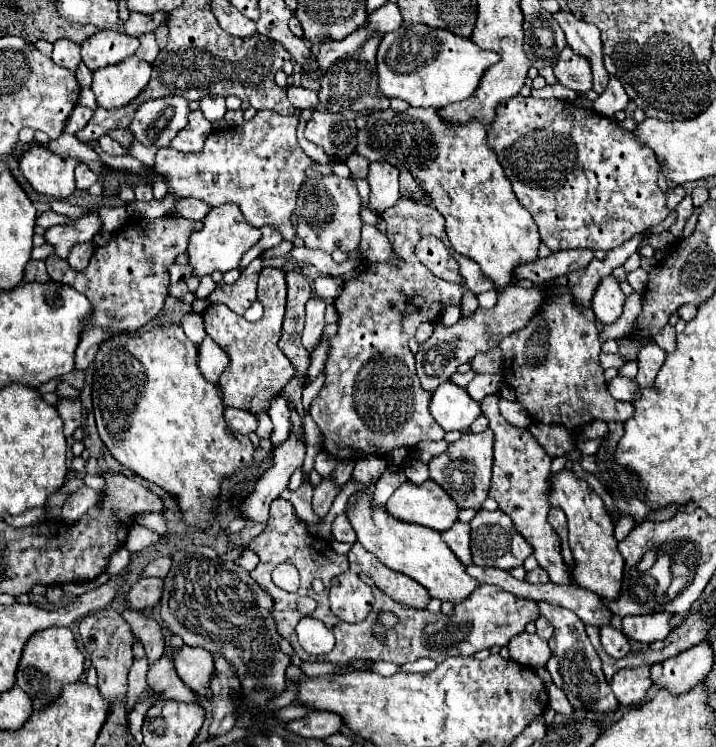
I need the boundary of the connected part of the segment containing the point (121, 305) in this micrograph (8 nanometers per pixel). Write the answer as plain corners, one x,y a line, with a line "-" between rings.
184,217
142,219
136,225
128,225
126,233
116,231
108,245
98,246
88,267
78,273
66,260
61,260
54,254
45,260
51,279
60,283
64,281
72,289
78,289
88,297
92,305
90,315
82,321
84,329
74,357
76,371
86,371
90,367
98,345
106,339
106,333
112,335
118,331
138,331
160,313
170,285
166,269
174,263
176,255
186,251
188,237
198,229
202,229
202,221
190,221

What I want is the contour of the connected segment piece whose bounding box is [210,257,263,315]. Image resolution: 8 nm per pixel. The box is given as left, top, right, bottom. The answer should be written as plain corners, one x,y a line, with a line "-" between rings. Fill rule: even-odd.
256,257
240,275
240,279
234,285
224,285
216,289
210,297
212,303
224,303
228,305
234,313
244,315
244,311
256,301
256,285
258,285
258,275
263,268
262,259
-
220,293
224,299
220,299

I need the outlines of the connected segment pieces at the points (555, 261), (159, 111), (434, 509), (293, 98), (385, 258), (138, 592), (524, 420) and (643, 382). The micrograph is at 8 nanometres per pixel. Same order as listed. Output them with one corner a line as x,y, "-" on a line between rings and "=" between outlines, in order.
566,249
556,251
548,257
538,257
532,263
522,263
514,269
514,281
530,279
532,283
544,283
552,281
556,277
562,277
568,271
584,269
594,259
594,251
590,249
=
170,95
150,99
136,109
128,129
142,145
154,145
158,149
168,147
176,133
186,125
188,113
188,101
182,97
=
432,479
422,485
404,481
386,503
388,513
396,519
426,525
438,533
450,529
458,519
458,505
=
288,85
284,91
286,91
290,103
296,109
308,109
308,107
316,109
318,107
316,91
310,91
310,89
304,89
304,87
294,87
294,85
=
362,225
362,243
360,243
360,253
364,259
372,263
394,263
398,267
404,265
404,261
396,259
390,241
384,233
380,233
374,225
=
142,577
126,595
130,609
134,611
144,611
146,607
154,607
164,589
164,579
160,577
=
500,395
499,408
500,413
504,415
504,419
508,419
512,425
518,425
518,427
530,425
530,415
526,413
526,409
520,407
517,400
508,401
=
648,341
640,353
638,353
638,385
640,387
650,387
654,383
654,377
658,375
660,367
664,365
664,359
666,359
666,351
664,349
658,349
658,345
654,345
654,341

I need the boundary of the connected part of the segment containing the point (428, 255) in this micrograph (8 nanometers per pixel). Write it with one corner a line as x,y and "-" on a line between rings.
432,235
422,237
422,241
418,241
416,245
416,257
440,279
444,281
454,281
458,285
462,285
462,275
458,273
458,261
450,255
448,247

